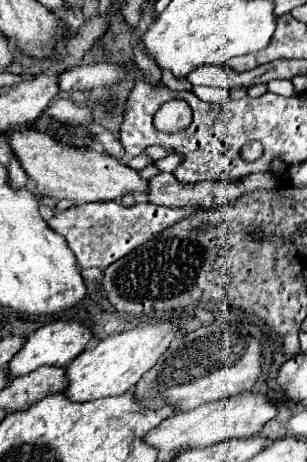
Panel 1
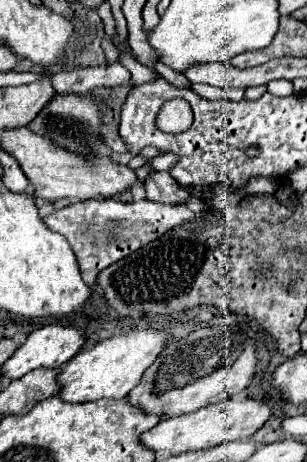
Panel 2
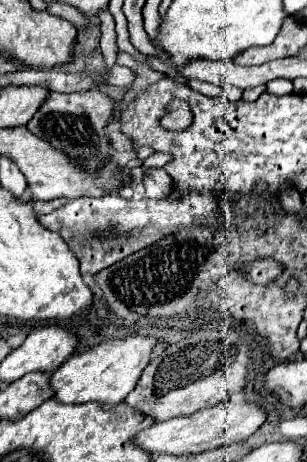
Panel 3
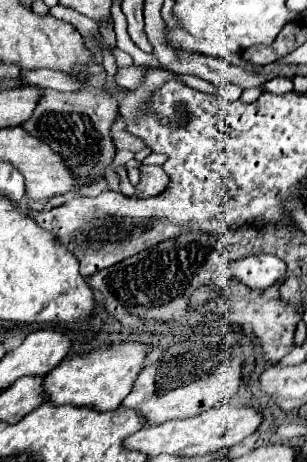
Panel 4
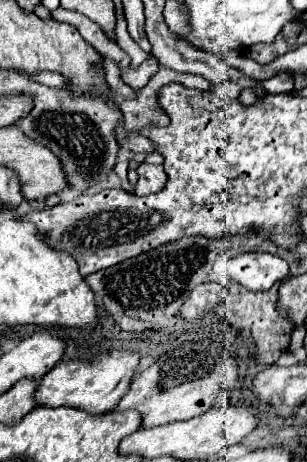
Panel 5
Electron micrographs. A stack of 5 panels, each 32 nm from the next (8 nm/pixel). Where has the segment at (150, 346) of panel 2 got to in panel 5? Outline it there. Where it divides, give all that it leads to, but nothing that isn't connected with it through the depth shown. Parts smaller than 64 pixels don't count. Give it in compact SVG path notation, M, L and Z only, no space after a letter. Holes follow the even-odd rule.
M124 352L122 356L116 354L102 354L96 356L94 362L80 362L68 360L56 364L48 374L44 374L36 386L34 402L36 406L56 408L56 406L74 406L76 410L86 410L90 414L102 414L116 406L116 400L126 394L130 386L130 378L138 366L140 356L136 352Z

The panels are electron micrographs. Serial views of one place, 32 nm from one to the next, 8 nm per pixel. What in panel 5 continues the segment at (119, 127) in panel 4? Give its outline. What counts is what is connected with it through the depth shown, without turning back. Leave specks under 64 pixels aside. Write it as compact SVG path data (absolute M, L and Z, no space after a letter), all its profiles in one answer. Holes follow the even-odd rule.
M118 128L118 130L116 130L116 136L118 136L120 146L122 146L122 148L128 148L128 150L132 150L132 152L144 152L144 154L154 154L154 152L158 152L158 150L156 150L156 144L152 144L152 140L148 140L146 136L134 136L134 138L130 138L130 136L124 134L124 128Z

